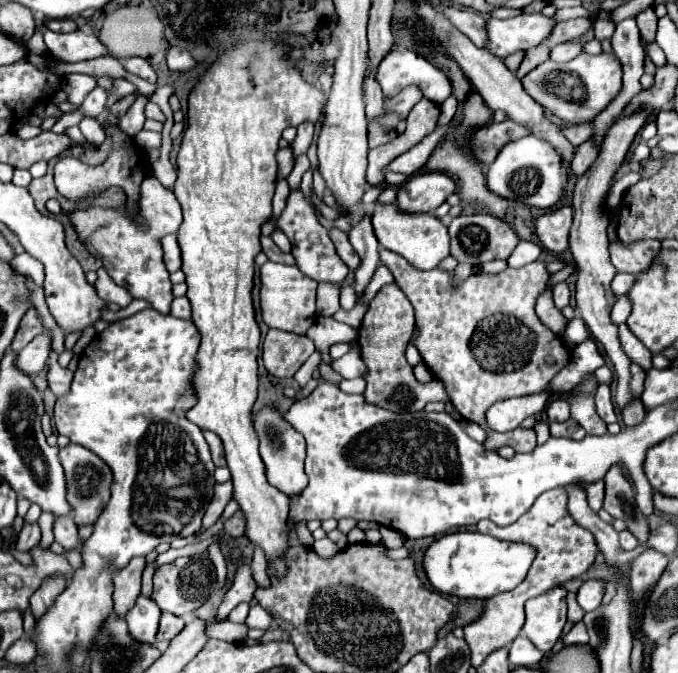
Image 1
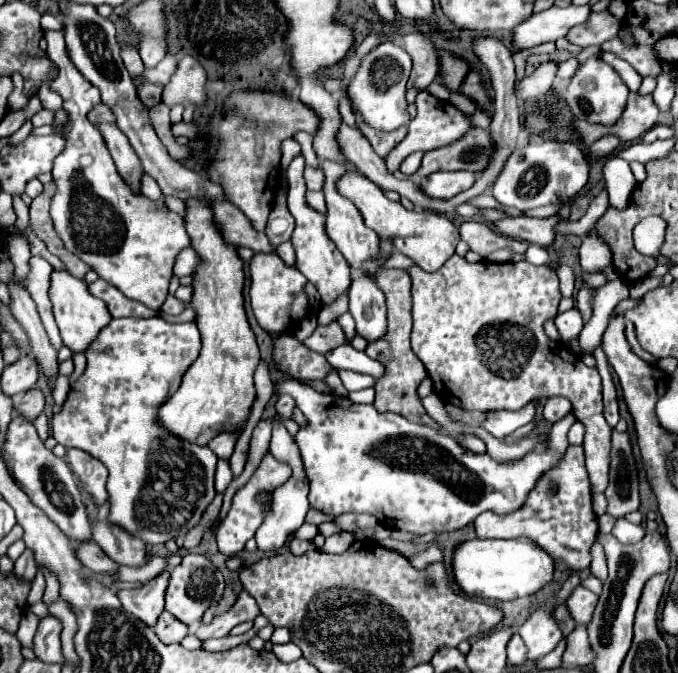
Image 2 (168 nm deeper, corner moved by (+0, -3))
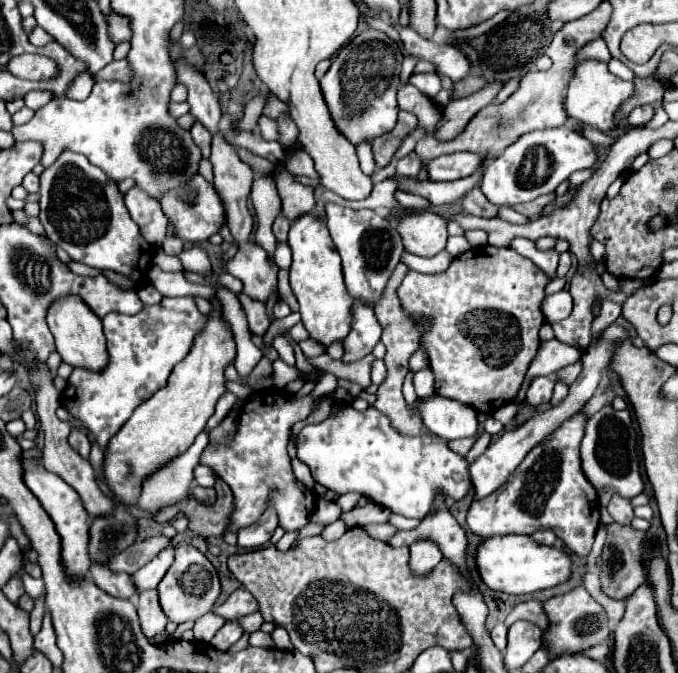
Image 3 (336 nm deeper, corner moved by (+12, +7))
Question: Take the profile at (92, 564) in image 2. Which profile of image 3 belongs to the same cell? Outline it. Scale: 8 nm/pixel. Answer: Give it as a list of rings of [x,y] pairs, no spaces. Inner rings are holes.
[[[92,564],[90,578],[98,588],[108,592],[110,596],[124,598],[124,600],[134,600],[134,596],[136,596],[136,586],[132,584],[128,574],[118,574],[118,572],[108,570],[106,566]]]

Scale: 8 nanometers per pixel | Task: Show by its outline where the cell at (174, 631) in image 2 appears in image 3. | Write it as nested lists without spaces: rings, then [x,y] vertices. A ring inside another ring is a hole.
[[[144,590],[138,596],[138,618],[140,618],[140,626],[146,638],[154,638],[156,634],[164,632],[164,626],[168,622],[166,614],[160,608],[158,602],[158,592],[156,590]]]

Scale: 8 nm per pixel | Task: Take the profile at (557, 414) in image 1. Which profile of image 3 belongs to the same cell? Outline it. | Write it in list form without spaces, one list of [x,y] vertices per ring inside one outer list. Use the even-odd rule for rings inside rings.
[[[536,376],[536,378],[532,378],[532,382],[530,382],[528,390],[526,390],[526,402],[534,404],[534,406],[550,402],[552,390],[554,390],[554,380],[552,378]]]

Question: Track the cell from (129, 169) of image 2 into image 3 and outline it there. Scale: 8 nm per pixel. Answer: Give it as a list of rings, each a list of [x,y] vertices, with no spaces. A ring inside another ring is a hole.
[[[142,190],[126,192],[124,202],[143,237],[149,244],[159,248],[165,239],[168,224],[162,206],[156,200],[150,200],[150,196],[146,196]]]

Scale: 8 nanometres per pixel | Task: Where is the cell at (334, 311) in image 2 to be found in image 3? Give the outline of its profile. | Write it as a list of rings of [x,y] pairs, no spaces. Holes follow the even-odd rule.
[[[295,312],[286,316],[286,318],[282,318],[282,320],[274,320],[272,324],[270,324],[270,328],[266,330],[266,334],[264,334],[264,344],[266,346],[272,346],[272,340],[276,338],[276,336],[282,336],[288,328],[292,328],[294,324],[298,324],[301,321],[301,316],[299,312]]]

